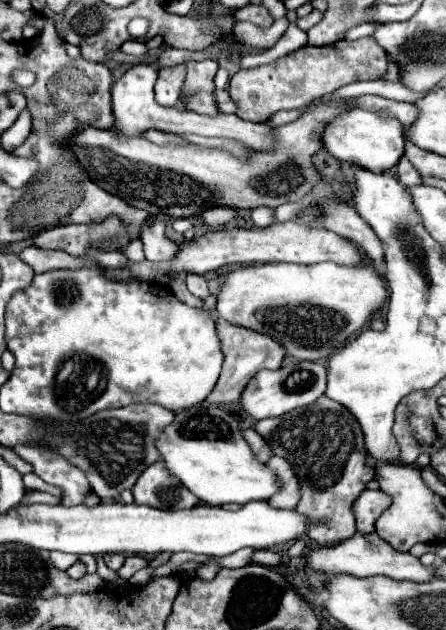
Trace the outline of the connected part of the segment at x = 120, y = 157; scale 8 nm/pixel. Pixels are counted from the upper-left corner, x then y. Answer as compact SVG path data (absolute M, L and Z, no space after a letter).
M320 106L318 110L310 114L302 114L294 122L278 126L274 130L274 148L268 152L250 150L246 160L236 158L224 148L208 148L200 144L158 146L140 136L128 138L120 134L116 128L100 130L96 126L76 130L66 140L66 148L74 154L78 164L86 170L88 178L92 178L92 182L96 182L102 190L114 196L120 196L130 206L146 210L148 214L166 214L170 218L194 218L214 206L226 206L226 208L236 208L236 210L240 208L248 210L256 206L276 208L286 202L298 202L300 198L304 198L304 194L308 194L308 190L312 190L312 186L316 186L316 182L320 182L320 174L312 164L312 156L322 148L320 136L322 136L326 122L330 122L340 112L342 110L334 106Z

